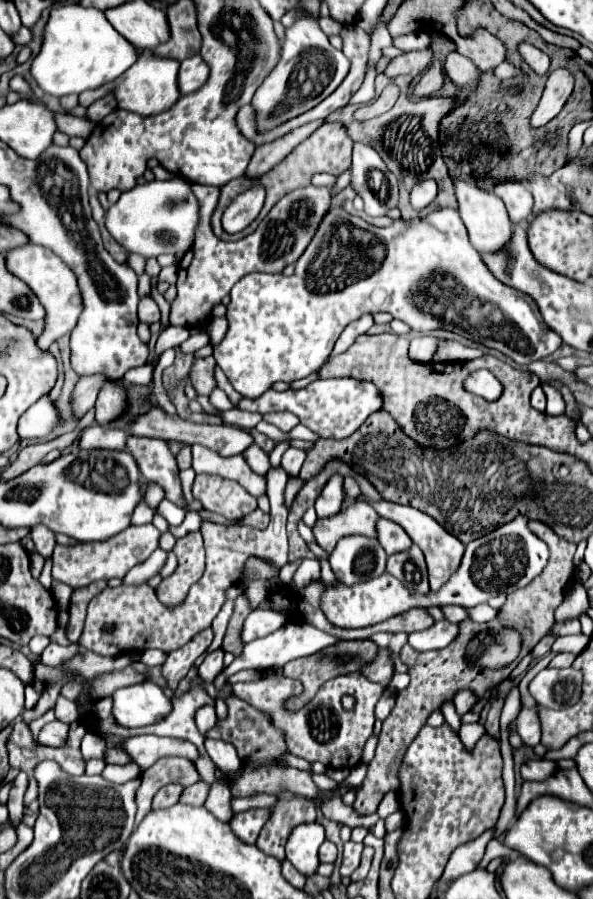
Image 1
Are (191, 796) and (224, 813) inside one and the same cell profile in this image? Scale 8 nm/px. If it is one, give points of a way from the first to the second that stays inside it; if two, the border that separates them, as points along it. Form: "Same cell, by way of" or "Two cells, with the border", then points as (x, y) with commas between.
Two cells, with the border (203, 807), (203, 804), (207, 799), (212, 784)

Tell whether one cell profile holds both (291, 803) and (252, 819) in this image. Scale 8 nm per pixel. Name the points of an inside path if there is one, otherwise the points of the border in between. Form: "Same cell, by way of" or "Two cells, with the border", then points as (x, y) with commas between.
Two cells, with the border (256, 845), (257, 840), (259, 839), (259, 834), (263, 829), (263, 826), (265, 826), (267, 820), (269, 820), (269, 818), (271, 817), (270, 808)

